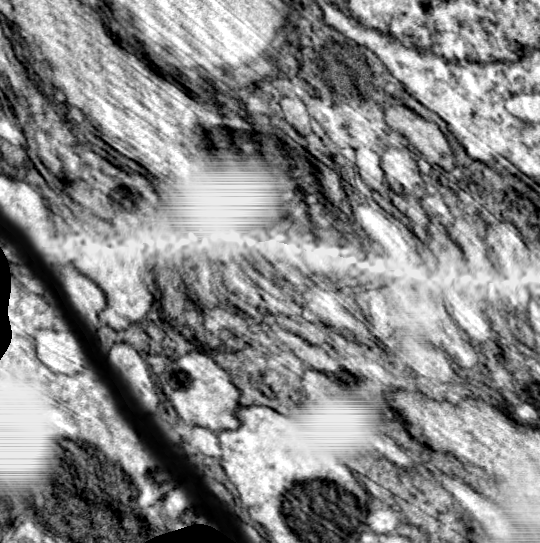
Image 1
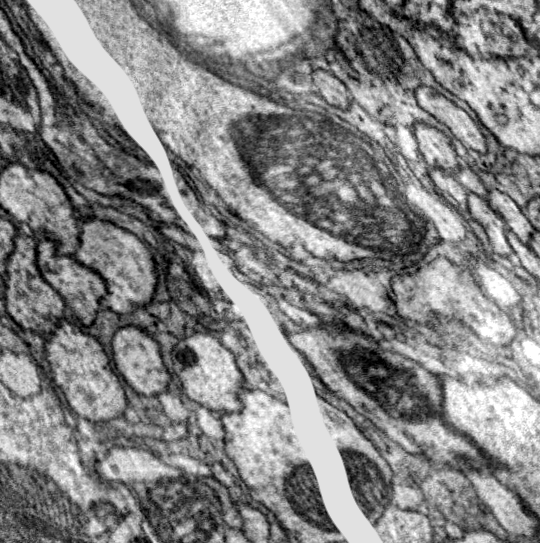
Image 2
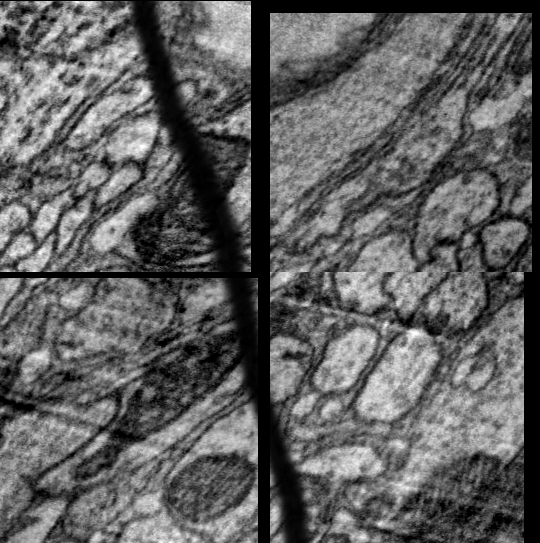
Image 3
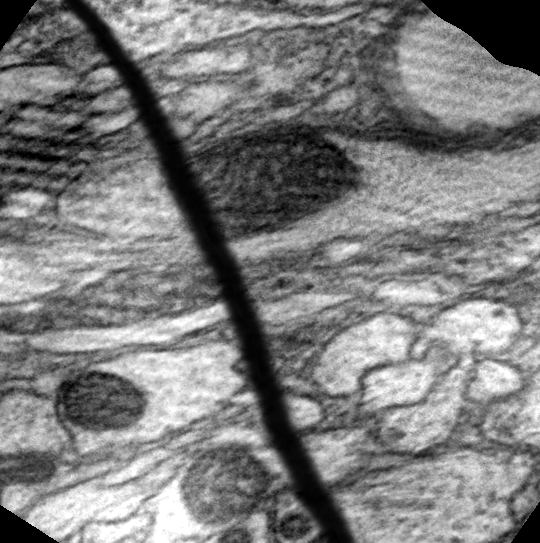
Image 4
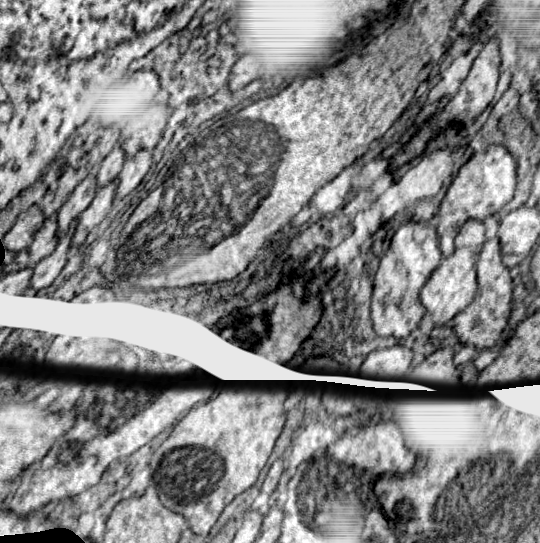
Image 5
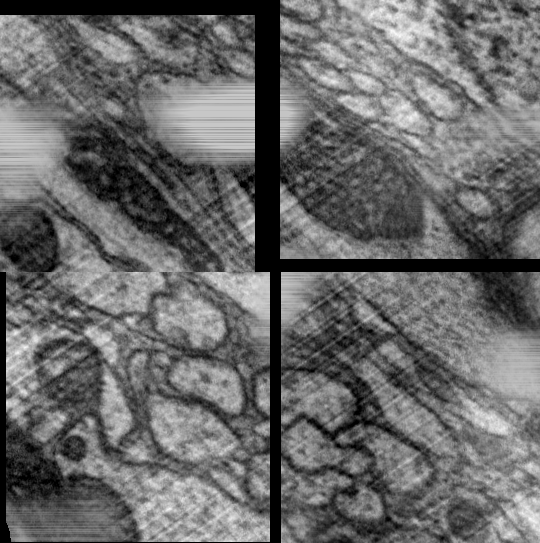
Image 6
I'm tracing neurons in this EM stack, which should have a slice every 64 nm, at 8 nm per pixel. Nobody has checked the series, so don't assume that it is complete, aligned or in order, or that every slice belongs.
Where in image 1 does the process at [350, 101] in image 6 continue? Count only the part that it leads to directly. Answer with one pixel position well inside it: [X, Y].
[419, 217]

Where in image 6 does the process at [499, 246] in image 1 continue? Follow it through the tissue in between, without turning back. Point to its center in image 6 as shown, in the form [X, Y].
[306, 7]

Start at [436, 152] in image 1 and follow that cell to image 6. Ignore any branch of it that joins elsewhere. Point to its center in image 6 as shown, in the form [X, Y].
[442, 101]

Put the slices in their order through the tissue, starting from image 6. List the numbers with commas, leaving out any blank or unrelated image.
6, 5, 4, 3, 2, 1

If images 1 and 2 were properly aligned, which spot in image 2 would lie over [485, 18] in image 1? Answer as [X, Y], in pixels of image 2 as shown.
[504, 13]

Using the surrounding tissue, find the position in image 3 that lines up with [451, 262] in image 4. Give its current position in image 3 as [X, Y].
[394, 166]

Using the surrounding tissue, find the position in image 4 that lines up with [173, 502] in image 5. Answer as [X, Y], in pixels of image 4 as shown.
[68, 414]

